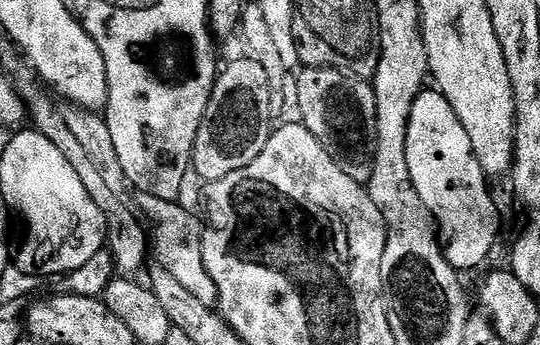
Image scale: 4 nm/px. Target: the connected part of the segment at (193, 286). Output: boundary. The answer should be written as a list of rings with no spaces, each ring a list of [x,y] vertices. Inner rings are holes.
[[[138,192],[136,198],[138,198],[139,208],[137,211],[143,217],[146,215],[155,224],[154,232],[152,228],[152,252],[153,255],[154,252],[158,255],[157,263],[161,267],[167,268],[172,274],[172,278],[176,278],[176,282],[180,282],[180,286],[185,286],[190,293],[196,294],[196,298],[200,298],[200,302],[204,302],[204,306],[214,308],[218,303],[218,291],[216,282],[212,282],[202,261],[204,228],[199,217],[197,220],[192,213],[185,212],[180,206],[181,203],[156,198],[147,192]]]

